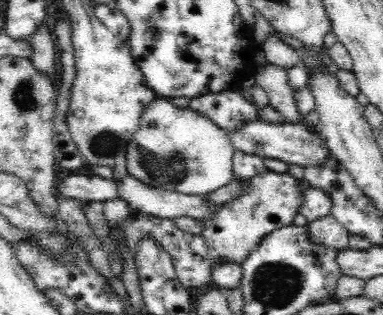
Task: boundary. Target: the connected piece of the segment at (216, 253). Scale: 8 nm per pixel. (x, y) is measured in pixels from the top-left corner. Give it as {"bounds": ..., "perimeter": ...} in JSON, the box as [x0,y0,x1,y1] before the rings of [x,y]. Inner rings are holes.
{"bounds":[202,169,309,264],"perimeter":[[[268,169],[256,173],[256,176],[247,179],[237,179],[239,184],[245,184],[241,195],[227,203],[217,205],[213,215],[204,219],[202,238],[207,244],[207,253],[211,262],[233,262],[242,264],[250,252],[256,250],[260,240],[278,228],[293,224],[294,216],[299,213],[304,202],[304,190],[309,182],[300,181],[290,173],[276,173]]]}

